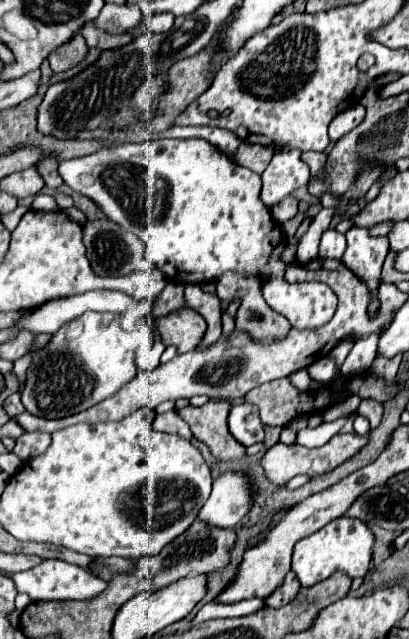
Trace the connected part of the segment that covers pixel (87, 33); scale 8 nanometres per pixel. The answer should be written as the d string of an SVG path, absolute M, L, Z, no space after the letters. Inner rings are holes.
M88 21L82 29L80 29L82 37L86 39L88 47L96 47L96 49L116 49L116 47L122 47L126 43L130 43L134 37L130 33L122 33L122 35L116 35L116 33L108 33L108 31L102 31L100 27L96 27L92 21Z

